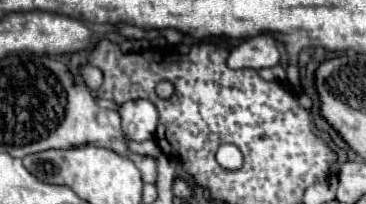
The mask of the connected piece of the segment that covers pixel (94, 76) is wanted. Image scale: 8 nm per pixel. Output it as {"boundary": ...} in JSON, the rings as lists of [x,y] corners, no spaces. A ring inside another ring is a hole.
{"boundary":[[[83,66],[81,68],[81,74],[83,74],[83,80],[87,84],[87,88],[91,92],[95,92],[99,86],[101,86],[101,80],[103,80],[103,72],[95,66]]]}

